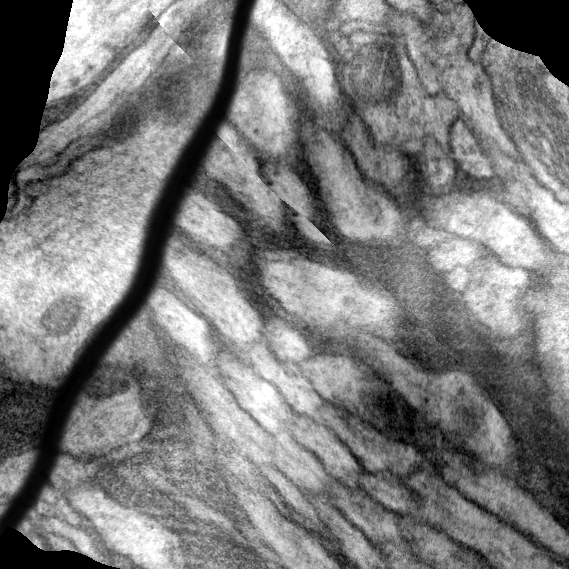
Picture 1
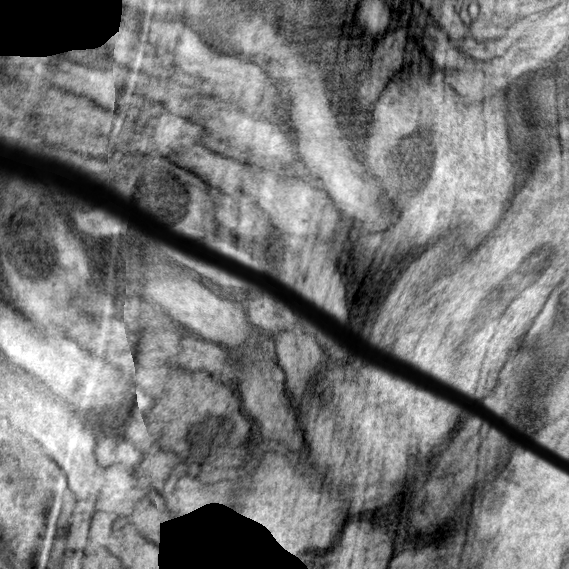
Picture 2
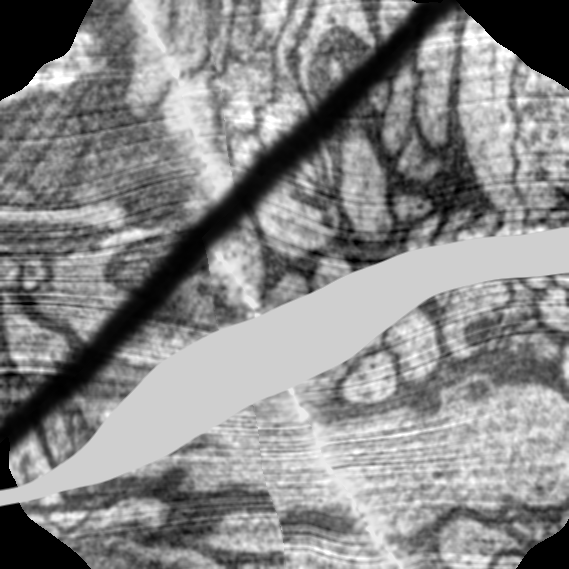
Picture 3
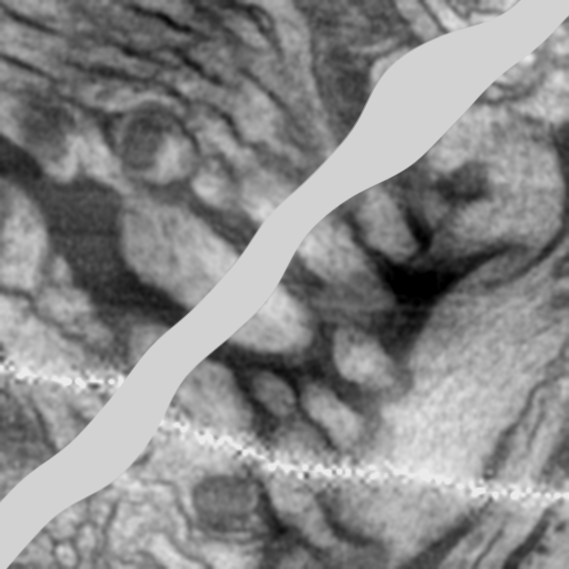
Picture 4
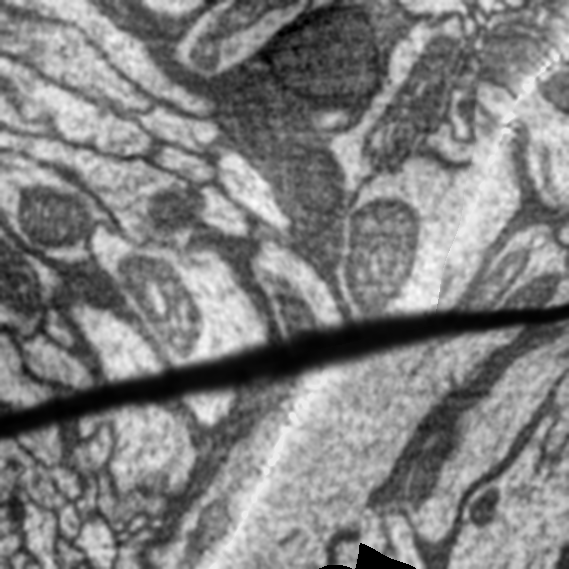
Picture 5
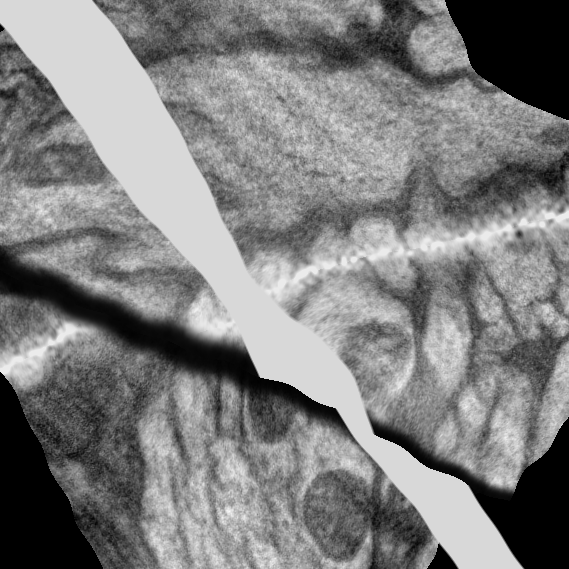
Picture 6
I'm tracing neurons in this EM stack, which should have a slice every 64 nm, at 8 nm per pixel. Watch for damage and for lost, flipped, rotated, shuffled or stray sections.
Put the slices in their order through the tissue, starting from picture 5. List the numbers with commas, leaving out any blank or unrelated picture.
5, 3, 6, 2, 4, 1

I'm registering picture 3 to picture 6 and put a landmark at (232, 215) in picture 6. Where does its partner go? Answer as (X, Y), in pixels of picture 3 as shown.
(185, 305)

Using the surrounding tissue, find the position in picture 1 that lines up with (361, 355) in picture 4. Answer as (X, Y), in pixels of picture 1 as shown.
(212, 235)

